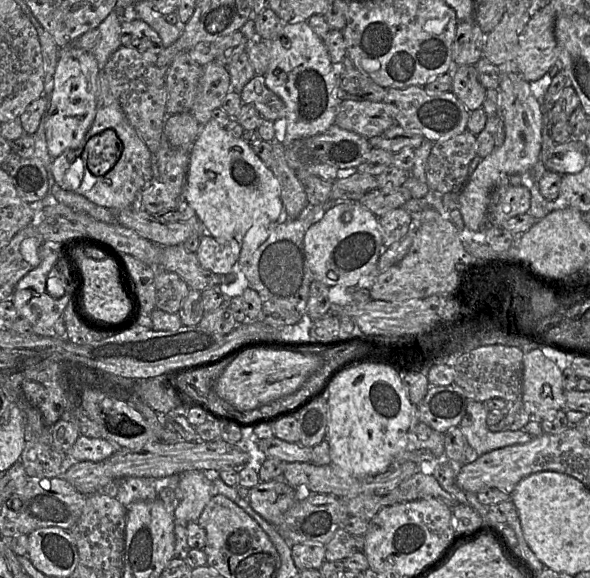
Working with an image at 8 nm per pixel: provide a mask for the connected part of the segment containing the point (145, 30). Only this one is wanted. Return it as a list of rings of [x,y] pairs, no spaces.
[[[122,20],[121,43],[123,46],[159,54],[164,45],[159,34],[142,20]]]

